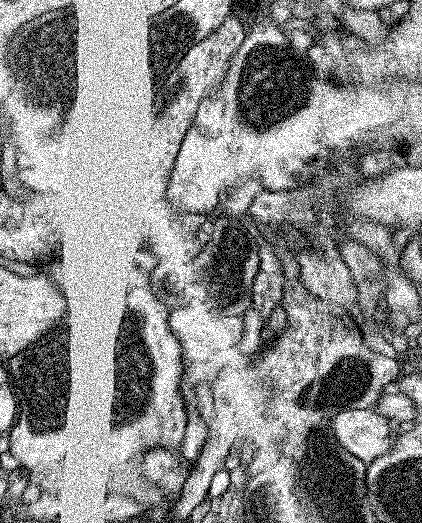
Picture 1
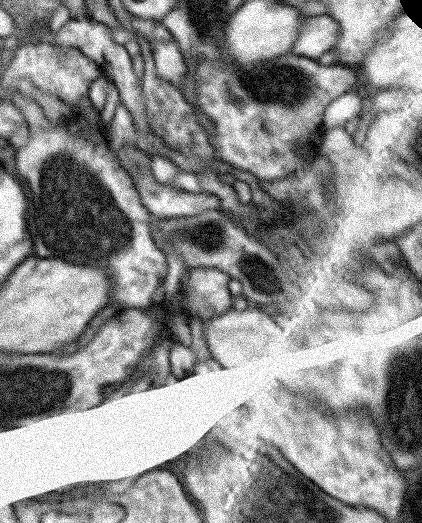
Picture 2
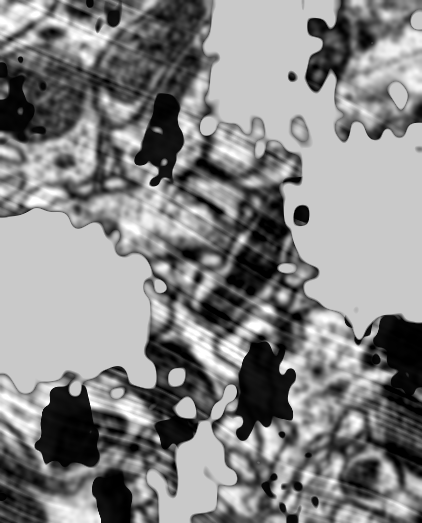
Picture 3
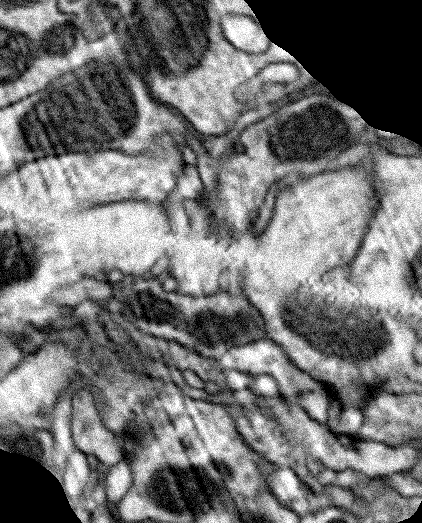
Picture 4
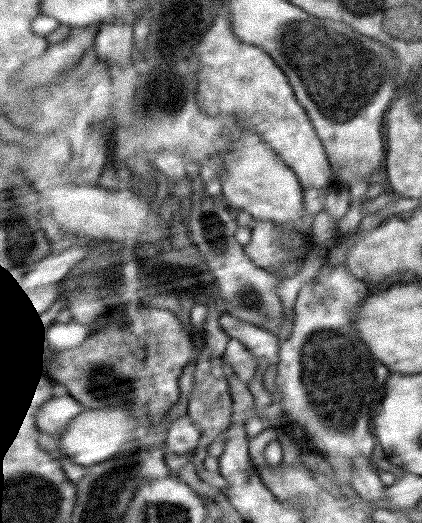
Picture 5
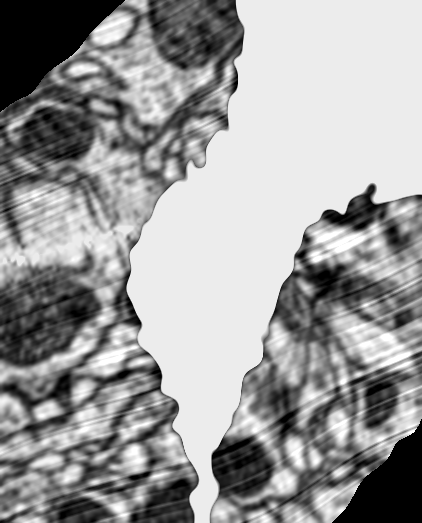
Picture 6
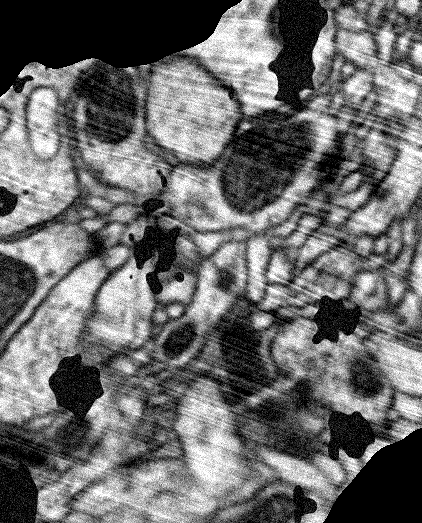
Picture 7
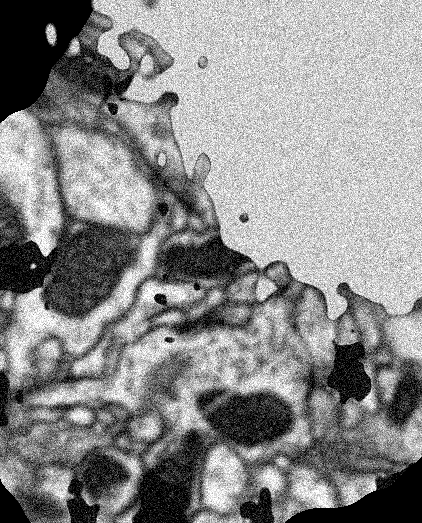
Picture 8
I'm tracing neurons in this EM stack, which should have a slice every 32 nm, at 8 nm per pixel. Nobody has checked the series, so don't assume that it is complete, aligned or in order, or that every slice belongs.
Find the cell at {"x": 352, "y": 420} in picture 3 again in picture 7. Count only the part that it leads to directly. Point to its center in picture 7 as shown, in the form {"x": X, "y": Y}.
{"x": 367, "y": 290}

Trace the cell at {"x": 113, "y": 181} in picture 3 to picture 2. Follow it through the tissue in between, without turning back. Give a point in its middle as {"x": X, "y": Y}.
{"x": 181, "y": 361}

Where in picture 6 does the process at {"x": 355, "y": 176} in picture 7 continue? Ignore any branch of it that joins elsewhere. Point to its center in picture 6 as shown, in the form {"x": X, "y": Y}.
{"x": 49, "y": 410}

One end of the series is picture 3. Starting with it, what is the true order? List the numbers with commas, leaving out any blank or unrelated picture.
3, 8, 1, 6, 4, 2, 5, 7

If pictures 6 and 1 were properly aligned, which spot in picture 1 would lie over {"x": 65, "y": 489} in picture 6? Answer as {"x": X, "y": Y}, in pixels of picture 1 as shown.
{"x": 241, "y": 492}

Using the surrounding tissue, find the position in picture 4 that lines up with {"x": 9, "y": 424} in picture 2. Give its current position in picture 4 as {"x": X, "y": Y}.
{"x": 317, "y": 99}

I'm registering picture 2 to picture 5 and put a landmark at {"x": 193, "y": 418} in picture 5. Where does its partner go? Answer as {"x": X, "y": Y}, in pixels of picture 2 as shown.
{"x": 172, "y": 90}

